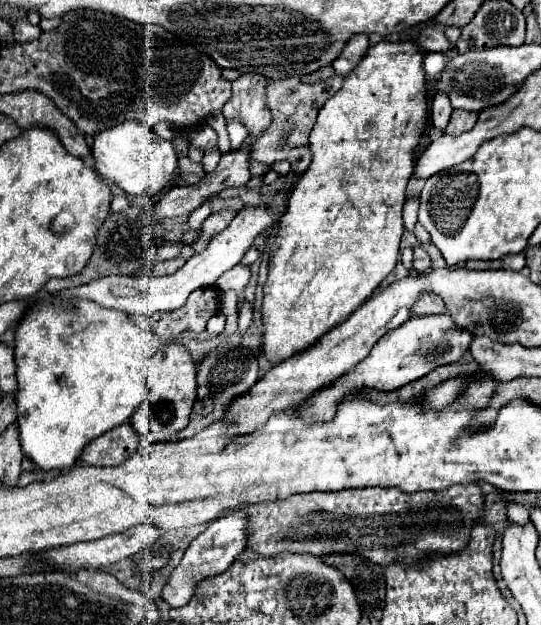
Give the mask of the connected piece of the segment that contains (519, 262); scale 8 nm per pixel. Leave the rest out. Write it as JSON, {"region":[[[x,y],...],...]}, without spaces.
{"region":[[[507,255],[499,261],[469,261],[469,269],[511,269],[511,271],[521,271],[525,267],[525,255]]]}

